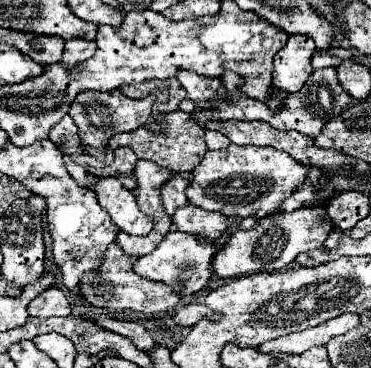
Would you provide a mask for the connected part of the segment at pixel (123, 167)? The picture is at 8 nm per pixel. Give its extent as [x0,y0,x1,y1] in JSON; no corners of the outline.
[90,148,136,190]

